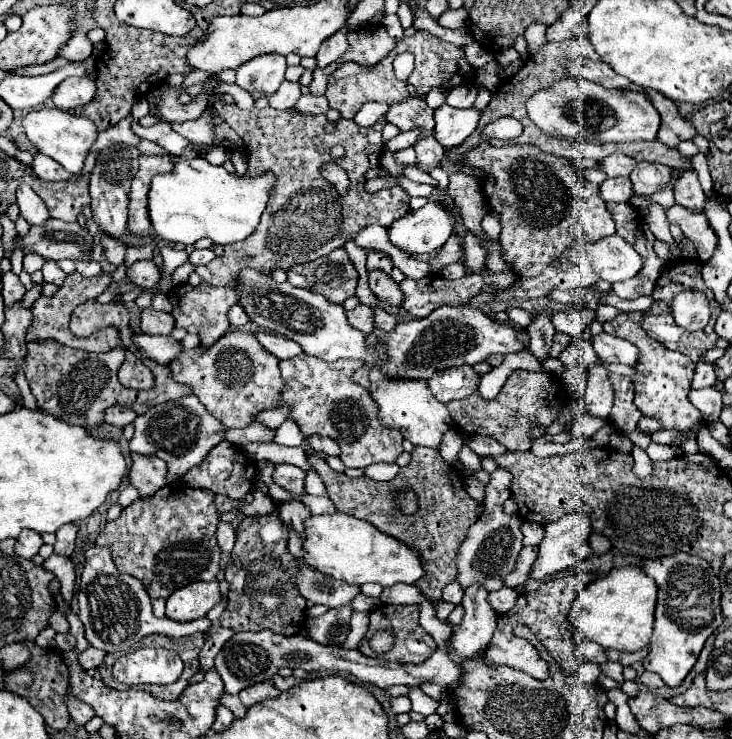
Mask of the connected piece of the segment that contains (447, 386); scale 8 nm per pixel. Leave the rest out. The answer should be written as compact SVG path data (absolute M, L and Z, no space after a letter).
M461 365L437 371L427 383L437 401L449 403L453 399L469 397L479 385L479 375L473 371L471 365Z

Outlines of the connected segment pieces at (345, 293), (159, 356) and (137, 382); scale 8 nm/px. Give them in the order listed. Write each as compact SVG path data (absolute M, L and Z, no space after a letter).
M335 249L311 263L295 265L287 271L287 281L309 289L333 303L343 303L355 295L357 271L345 249Z
M135 335L135 345L145 351L145 355L161 365L167 365L171 363L181 351L183 351L183 345L179 341L175 341L173 337L169 335Z
M129 349L123 367L119 369L119 379L125 387L133 387L133 389L151 389L155 385L155 377L153 371L149 367L145 367Z

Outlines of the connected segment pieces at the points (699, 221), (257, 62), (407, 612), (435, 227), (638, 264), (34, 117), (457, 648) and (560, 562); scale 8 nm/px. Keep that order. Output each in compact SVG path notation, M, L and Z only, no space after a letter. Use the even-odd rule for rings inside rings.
M677 203L667 207L665 215L667 215L667 221L671 225L679 225L681 231L685 233L685 237L693 241L701 261L707 261L713 255L713 251L715 251L715 233L711 231L709 223L705 221L705 215L687 211L685 207L681 207Z
M259 55L255 59L245 61L237 67L237 85L251 91L275 93L281 81L285 79L285 57L281 55Z
M381 605L375 611L371 611L369 619L371 619L369 631L359 645L359 651L367 657L375 657L375 659L383 659L383 661L397 661L397 663L423 663L435 651L433 637L419 625L419 605ZM379 631L387 631L395 637L393 647L381 655L377 655L369 645L371 637Z
M439 203L409 211L387 227L389 241L407 255L425 255L441 249L453 229L453 217Z
M619 235L603 237L587 247L573 247L563 257L555 259L555 263L577 263L581 257L585 257L595 267L595 273L599 273L601 279L611 283L635 277L645 265L645 259L633 249L633 245Z
M39 109L39 111L31 111L25 115L23 119L23 127L25 127L25 133L29 137L29 141L37 147L37 151L45 153L47 157L55 159L57 163L61 163L69 173L75 173L79 175L79 171L83 171L83 163L85 163L85 157L89 153L89 149L93 147L99 131L95 127L95 123L91 123L91 119L85 119L85 117L75 117L67 111L61 111L61 109Z
M467 587L463 597L465 617L453 630L449 643L449 659L457 665L471 661L491 641L497 626L497 613L487 603L483 587Z
M569 513L569 515L563 515L561 519L553 521L553 523L547 523L545 525L545 537L543 541L539 543L539 555L533 563L533 573L531 577L545 577L549 573L557 573L557 571L563 571L575 563L579 563L581 559L589 557L591 555L591 517L589 515L583 515L583 513Z

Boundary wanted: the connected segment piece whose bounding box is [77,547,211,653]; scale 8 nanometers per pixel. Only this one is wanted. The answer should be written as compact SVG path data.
M91 547L85 553L85 569L81 573L81 585L79 585L79 619L85 625L85 637L87 641L103 649L105 653L117 653L131 649L139 639L151 633L163 633L171 637L183 637L193 633L205 633L211 627L211 621L207 617L195 619L191 623L177 623L171 619L157 619L151 613L151 599L143 587L143 583L131 575L121 573L113 567L113 561L109 557L107 549Z

